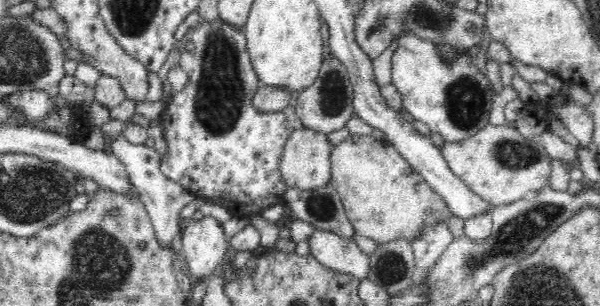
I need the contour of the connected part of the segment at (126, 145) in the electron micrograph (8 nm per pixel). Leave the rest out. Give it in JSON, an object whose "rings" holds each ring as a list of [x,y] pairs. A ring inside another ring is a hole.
{"rings":[[[121,134],[117,135],[117,137],[111,137],[111,141],[108,141],[107,146],[111,147],[111,152],[109,151],[109,153],[113,154],[125,166],[130,185],[142,198],[146,211],[150,215],[151,221],[153,221],[153,227],[155,232],[157,232],[159,242],[171,246],[174,235],[179,232],[179,213],[195,197],[185,190],[185,187],[171,181],[162,173],[163,147],[161,143],[160,141],[159,146],[156,147],[147,147],[144,144],[134,145],[126,141],[124,135]]]}

